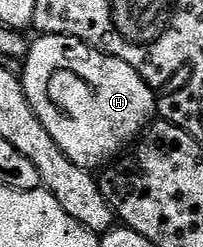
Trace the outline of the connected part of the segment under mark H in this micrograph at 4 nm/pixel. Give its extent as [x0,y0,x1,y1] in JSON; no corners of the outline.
[21,34,156,172]

